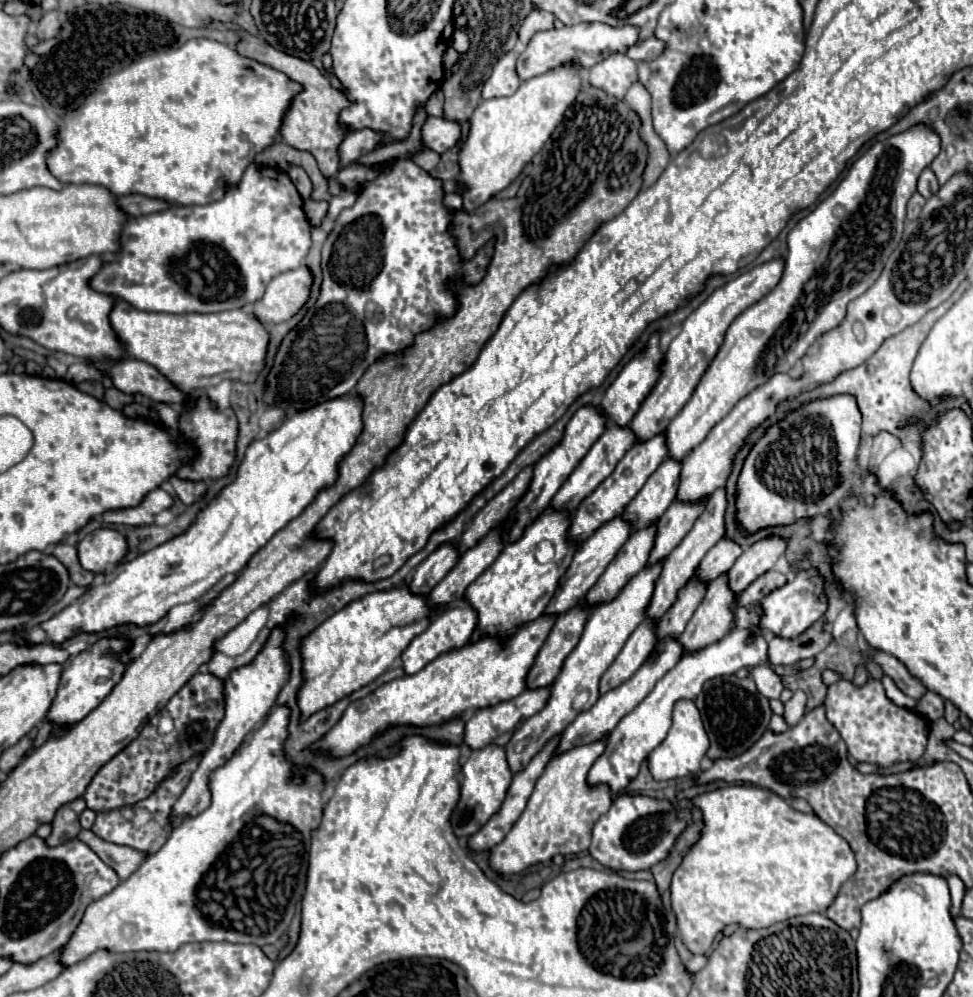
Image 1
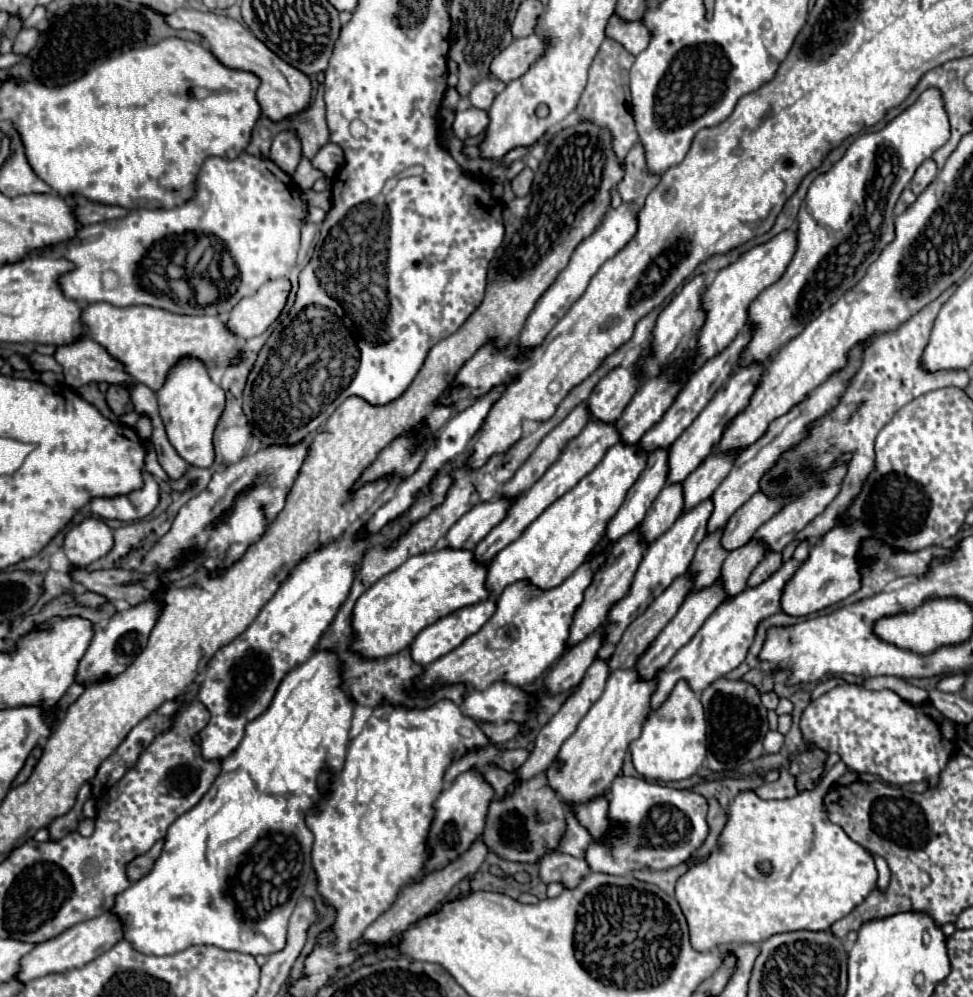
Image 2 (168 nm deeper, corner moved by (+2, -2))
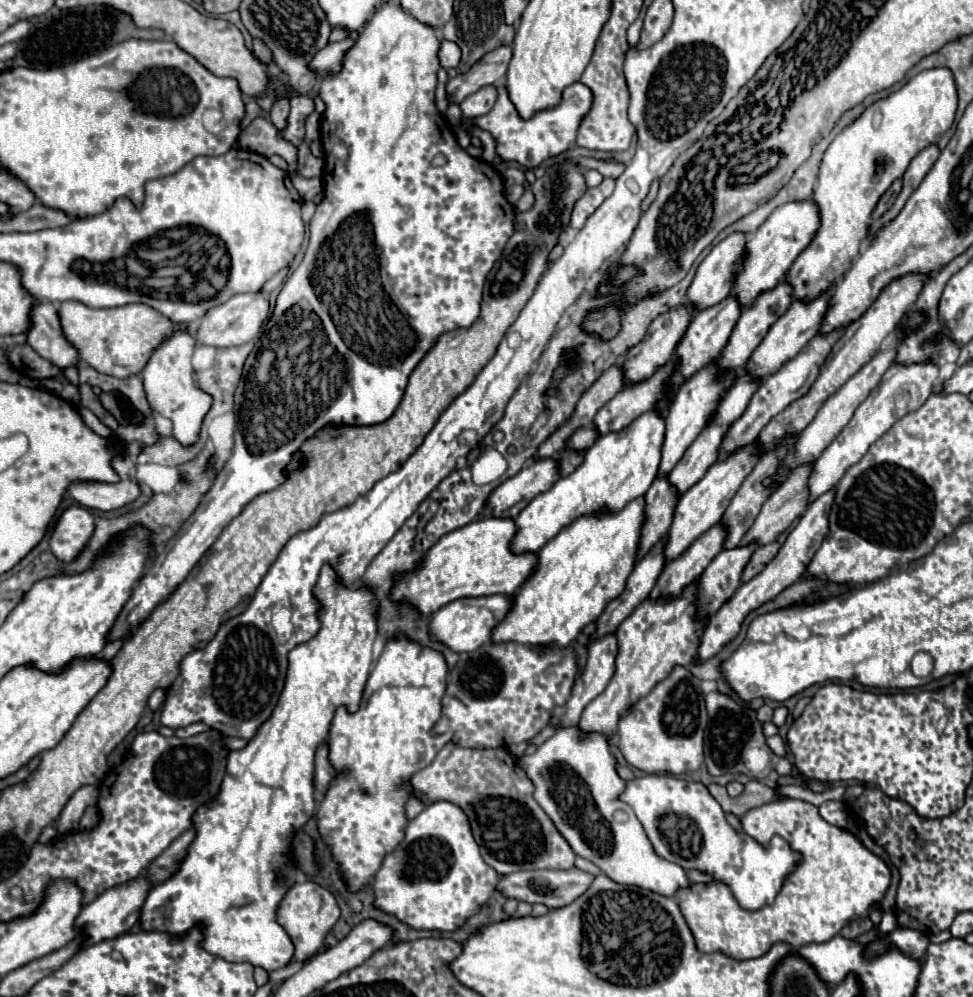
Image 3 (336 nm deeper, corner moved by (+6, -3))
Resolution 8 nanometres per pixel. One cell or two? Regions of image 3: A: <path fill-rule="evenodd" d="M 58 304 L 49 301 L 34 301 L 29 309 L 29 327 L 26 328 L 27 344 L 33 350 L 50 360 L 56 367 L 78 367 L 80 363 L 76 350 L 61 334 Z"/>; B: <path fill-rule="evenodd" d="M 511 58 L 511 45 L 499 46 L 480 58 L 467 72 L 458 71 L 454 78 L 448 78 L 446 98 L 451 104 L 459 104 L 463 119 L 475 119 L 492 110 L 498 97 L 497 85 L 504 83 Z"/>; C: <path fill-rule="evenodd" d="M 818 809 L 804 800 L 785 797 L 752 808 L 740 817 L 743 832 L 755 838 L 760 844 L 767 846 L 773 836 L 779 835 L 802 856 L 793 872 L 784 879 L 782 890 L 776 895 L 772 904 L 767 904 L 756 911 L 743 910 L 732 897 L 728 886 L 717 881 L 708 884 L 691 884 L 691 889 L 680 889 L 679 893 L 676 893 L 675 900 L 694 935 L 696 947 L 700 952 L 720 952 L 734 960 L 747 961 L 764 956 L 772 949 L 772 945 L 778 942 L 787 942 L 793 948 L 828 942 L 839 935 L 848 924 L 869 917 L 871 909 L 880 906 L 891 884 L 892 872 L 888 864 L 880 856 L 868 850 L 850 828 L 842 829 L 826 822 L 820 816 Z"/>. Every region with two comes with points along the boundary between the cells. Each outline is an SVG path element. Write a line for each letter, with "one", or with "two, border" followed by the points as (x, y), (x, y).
A: one
B: two, border (496, 85), (489, 84), (480, 87), (470, 93), (459, 104)
C: one

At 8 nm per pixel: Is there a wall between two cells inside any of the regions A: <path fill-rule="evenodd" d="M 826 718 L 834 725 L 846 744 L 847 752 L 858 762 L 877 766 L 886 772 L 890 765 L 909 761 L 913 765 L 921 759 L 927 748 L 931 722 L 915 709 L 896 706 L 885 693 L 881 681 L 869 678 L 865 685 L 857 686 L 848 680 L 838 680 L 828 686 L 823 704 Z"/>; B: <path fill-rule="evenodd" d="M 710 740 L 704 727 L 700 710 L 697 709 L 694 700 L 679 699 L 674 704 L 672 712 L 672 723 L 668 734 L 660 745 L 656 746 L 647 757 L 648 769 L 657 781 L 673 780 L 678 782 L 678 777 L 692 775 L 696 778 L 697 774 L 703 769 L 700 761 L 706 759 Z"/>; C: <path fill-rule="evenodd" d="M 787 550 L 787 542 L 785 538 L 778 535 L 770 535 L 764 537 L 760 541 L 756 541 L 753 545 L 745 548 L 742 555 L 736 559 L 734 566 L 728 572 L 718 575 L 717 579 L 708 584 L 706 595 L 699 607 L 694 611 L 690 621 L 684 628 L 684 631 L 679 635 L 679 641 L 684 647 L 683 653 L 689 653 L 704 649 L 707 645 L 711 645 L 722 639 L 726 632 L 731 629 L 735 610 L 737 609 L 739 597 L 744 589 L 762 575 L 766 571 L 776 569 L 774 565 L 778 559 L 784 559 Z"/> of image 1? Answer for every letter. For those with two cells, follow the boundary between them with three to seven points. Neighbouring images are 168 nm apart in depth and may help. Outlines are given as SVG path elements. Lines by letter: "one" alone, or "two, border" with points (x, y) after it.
A: one
B: one
C: two, border (727, 572), (729, 586), (740, 594)

